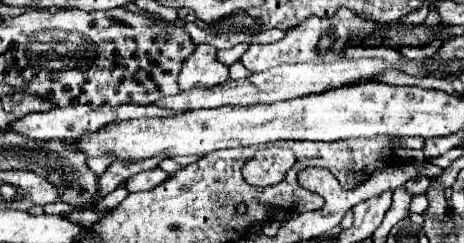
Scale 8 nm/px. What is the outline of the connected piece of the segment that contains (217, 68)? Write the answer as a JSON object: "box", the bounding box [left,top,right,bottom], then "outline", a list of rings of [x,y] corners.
{"box":[178,46,230,88],"outline":[[[196,46],[194,54],[182,64],[178,86],[180,88],[212,88],[230,78],[230,68],[218,62],[214,46]]]}

